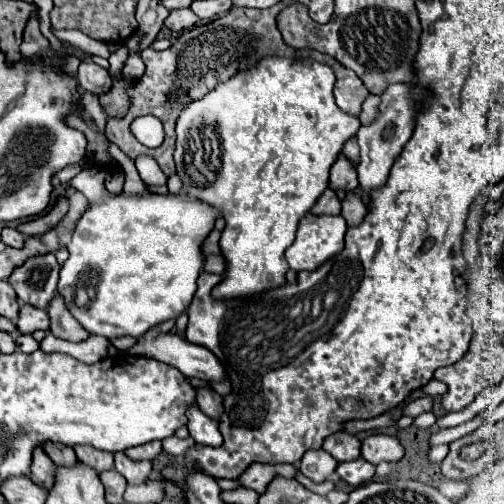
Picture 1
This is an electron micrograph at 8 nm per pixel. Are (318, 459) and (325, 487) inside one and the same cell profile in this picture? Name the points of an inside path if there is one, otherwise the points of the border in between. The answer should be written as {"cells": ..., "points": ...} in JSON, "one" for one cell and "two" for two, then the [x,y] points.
{"cells":"two","points":[[296,470],[300,471],[304,476],[306,476],[306,478],[309,478],[312,482],[320,483],[325,482],[327,480]]}

